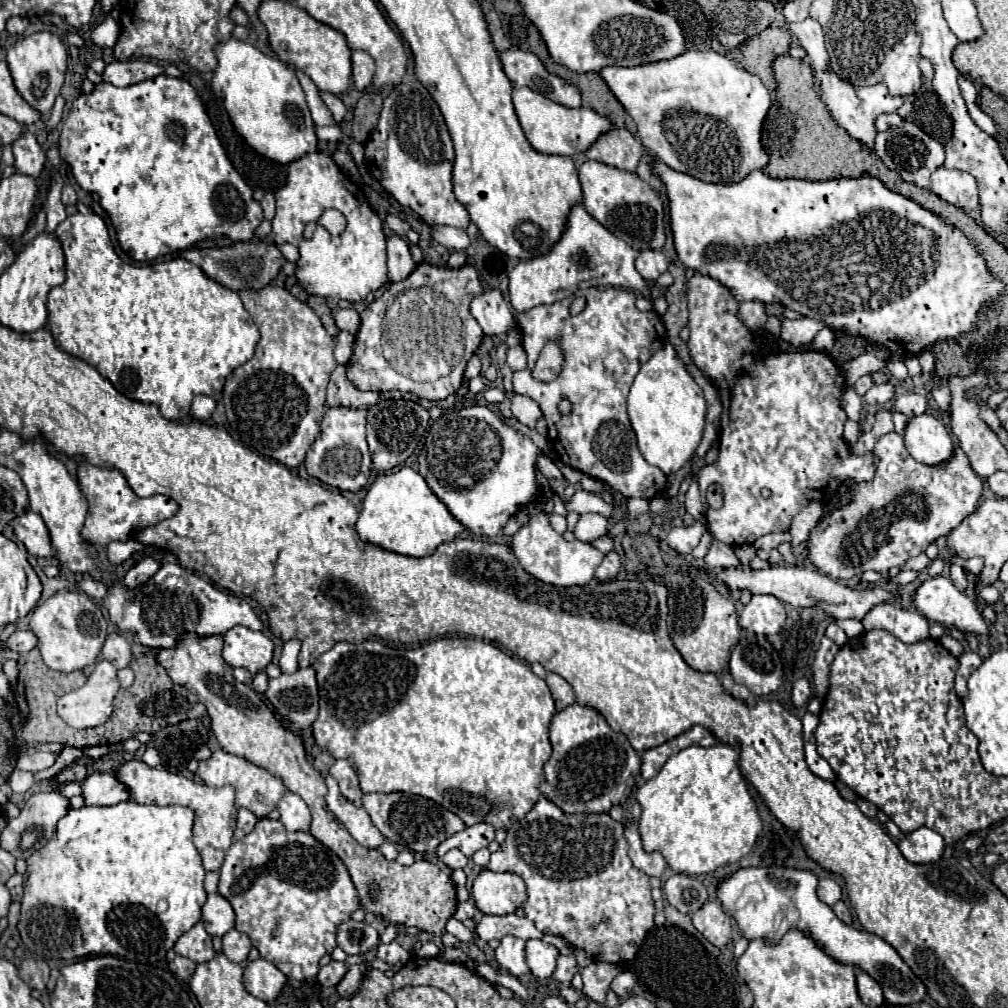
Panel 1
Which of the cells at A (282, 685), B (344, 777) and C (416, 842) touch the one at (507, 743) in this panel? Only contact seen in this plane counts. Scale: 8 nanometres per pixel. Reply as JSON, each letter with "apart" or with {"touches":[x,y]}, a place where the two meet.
{"A":{"touches":[318,693]},"B":{"touches":[354,770]},"C":{"touches":[423,797]}}

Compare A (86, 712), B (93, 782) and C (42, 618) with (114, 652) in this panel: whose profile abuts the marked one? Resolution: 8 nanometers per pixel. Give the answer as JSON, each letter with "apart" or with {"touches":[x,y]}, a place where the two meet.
{"A":{"touches":[109,661]},"B":"apart","C":{"touches":[103,644]}}

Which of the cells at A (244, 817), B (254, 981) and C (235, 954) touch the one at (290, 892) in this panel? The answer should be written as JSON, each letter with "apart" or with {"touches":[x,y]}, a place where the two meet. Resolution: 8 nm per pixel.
{"A":{"touches":[248,833]},"B":{"touches":[275,965]},"C":{"touches":[246,934]}}

